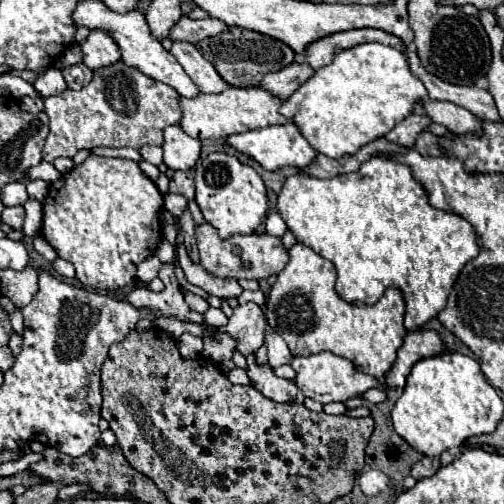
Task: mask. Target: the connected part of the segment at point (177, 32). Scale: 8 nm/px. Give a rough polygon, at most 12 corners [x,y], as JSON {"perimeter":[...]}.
{"perimeter":[[189,16],[171,28],[171,40],[197,44],[217,36],[227,24],[217,18],[193,20]]}

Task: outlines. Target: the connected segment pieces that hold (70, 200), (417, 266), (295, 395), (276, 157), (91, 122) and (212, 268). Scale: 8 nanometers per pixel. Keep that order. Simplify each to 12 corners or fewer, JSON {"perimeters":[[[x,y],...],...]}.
{"perimeters":[[[91,154],[49,184],[41,236],[95,290],[157,250],[163,196]],[[383,156],[289,176],[277,208],[335,290],[405,296],[417,330],[479,254]],[[247,356],[251,384],[275,402],[303,402],[293,382]],[[297,124],[233,134],[227,144],[265,170],[305,168],[317,150]],[[125,62],[45,98],[43,160],[161,146],[179,94]],[[195,224],[201,266],[217,278],[267,280],[289,262],[283,240]]]}

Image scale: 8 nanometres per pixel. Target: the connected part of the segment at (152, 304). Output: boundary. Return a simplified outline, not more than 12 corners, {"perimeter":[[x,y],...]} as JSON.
{"perimeter":[[165,264],[159,274],[165,290],[125,300],[137,310],[153,310],[157,318],[189,318],[209,326],[193,312],[179,290],[175,264]]}

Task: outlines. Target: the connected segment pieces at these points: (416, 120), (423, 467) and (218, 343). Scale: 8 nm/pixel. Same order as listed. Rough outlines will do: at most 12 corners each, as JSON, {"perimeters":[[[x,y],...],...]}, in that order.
{"perimeters":[[[411,114],[387,140],[413,148],[417,136],[431,124],[429,116]],[[423,456],[411,476],[421,480],[433,476],[441,468],[439,458]],[[209,334],[203,356],[223,372],[235,366],[231,360],[237,342],[229,334]]]}

